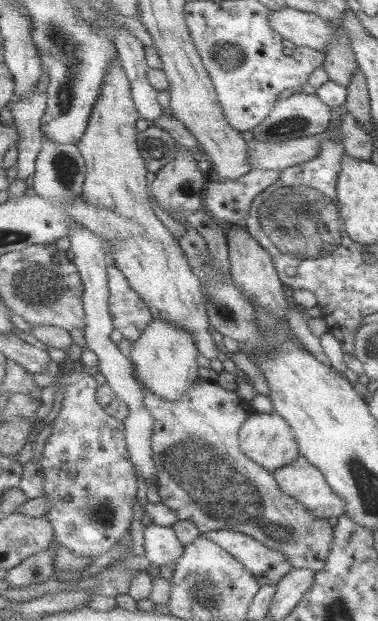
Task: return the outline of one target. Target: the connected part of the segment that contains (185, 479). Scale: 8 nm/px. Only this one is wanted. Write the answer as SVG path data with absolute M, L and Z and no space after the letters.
M198 376L192 386L173 402L154 394L146 386L142 389L144 409L147 409L153 422L149 437L150 453L155 464L156 491L161 504L173 510L178 520L191 520L199 533L219 529L241 532L271 550L282 552L292 568L313 572L322 570L333 538L327 519L311 516L303 505L278 488L270 472L239 450L237 434L249 415L247 402L239 398L235 391L225 390L216 382L205 381Z

